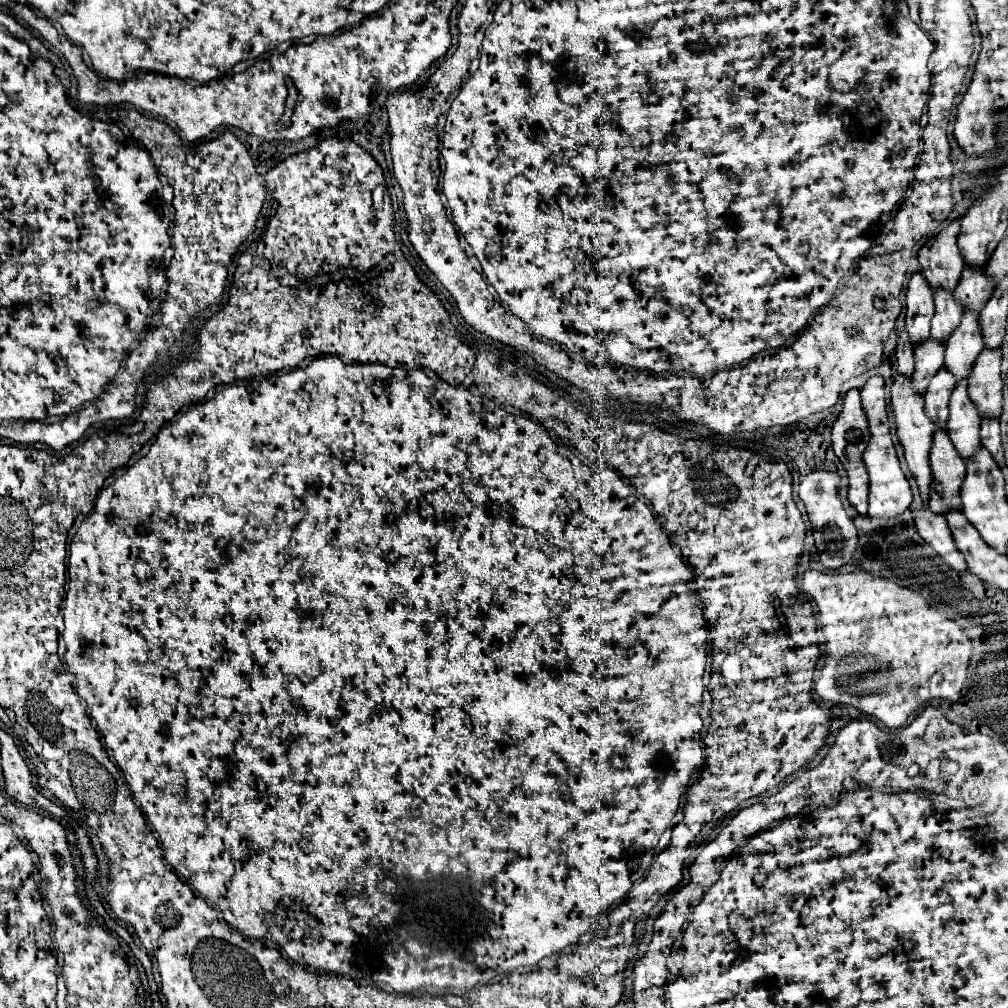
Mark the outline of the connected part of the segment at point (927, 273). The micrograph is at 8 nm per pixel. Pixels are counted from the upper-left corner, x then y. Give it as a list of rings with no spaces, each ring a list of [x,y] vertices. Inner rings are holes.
[[[961,218],[951,220],[937,236],[929,238],[919,250],[921,274],[927,278],[931,288],[955,288],[961,270],[965,268],[963,256],[957,246],[961,232]]]

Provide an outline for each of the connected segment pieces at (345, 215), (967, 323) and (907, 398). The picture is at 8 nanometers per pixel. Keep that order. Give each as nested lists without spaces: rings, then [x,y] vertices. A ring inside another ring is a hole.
[[[325,138],[315,148],[303,150],[279,162],[267,172],[265,180],[271,198],[277,202],[277,210],[271,216],[269,226],[279,226],[279,246],[265,246],[267,262],[271,266],[279,266],[281,270],[293,270],[297,276],[303,276],[303,280],[307,280],[319,270],[355,268],[365,272],[379,264],[385,254],[397,250],[391,200],[389,207],[378,211],[373,208],[375,206],[372,202],[372,192],[377,188],[377,184],[383,182],[383,170],[375,162],[375,158],[355,142],[341,138]]]
[[[965,308],[959,326],[945,342],[945,364],[957,380],[969,376],[971,366],[983,350],[983,334],[979,328],[979,314]]]
[[[895,376],[893,378],[893,386],[891,386],[891,406],[893,406],[893,414],[895,414],[895,422],[897,422],[897,436],[899,442],[905,450],[905,460],[909,464],[911,474],[915,476],[921,496],[927,502],[929,500],[929,484],[931,484],[931,470],[929,470],[929,450],[931,450],[931,436],[935,432],[935,422],[923,412],[923,396],[915,394],[915,390],[911,390],[911,378],[907,376]]]

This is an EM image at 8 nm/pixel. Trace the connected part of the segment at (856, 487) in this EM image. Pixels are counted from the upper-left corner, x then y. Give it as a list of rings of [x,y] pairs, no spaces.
[[[851,388],[843,398],[843,410],[841,410],[839,418],[833,424],[833,450],[835,450],[837,458],[843,462],[847,476],[849,476],[849,502],[861,516],[867,514],[867,494],[869,494],[869,478],[867,478],[865,464],[861,460],[861,454],[867,448],[867,440],[869,440],[867,416],[865,416],[861,400],[859,400],[859,390]]]

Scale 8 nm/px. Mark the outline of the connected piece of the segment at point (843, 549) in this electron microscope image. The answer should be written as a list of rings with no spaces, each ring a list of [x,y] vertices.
[[[813,470],[807,476],[801,476],[801,482],[799,482],[799,498],[805,504],[813,530],[819,530],[819,540],[817,540],[819,560],[825,568],[831,568],[831,570],[841,568],[843,564],[849,564],[857,548],[857,528],[841,504],[839,488],[841,488],[839,474],[829,470]]]

